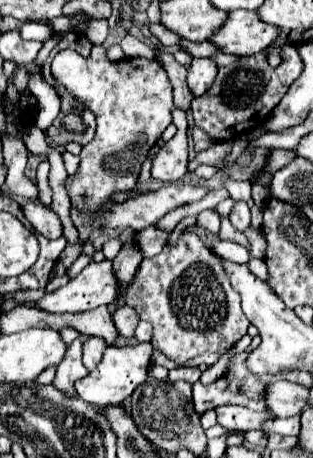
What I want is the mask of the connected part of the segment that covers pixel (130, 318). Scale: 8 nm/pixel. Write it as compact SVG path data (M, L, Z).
M121 305L121 307L117 307L115 313L113 313L113 321L115 321L115 327L117 327L119 335L131 339L133 333L135 333L135 327L137 327L137 323L139 323L139 317L135 315L135 311L133 311L131 307Z

